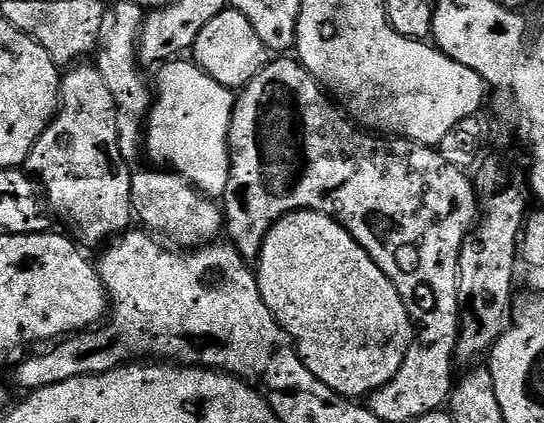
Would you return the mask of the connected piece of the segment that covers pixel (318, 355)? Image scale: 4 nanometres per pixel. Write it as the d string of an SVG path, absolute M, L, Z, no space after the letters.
M291 211L269 229L254 267L258 289L266 309L274 313L280 328L288 334L300 359L334 393L353 401L386 386L402 369L402 361L414 338L414 324L398 289L378 269L378 265L362 249L350 232L328 215L317 211Z

